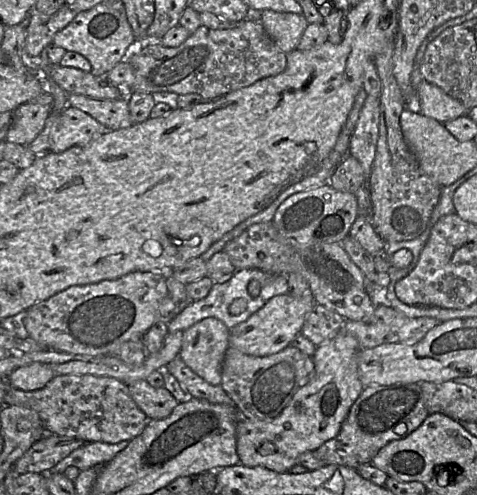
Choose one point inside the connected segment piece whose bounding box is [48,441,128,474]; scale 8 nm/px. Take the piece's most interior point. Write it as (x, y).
(95, 454)

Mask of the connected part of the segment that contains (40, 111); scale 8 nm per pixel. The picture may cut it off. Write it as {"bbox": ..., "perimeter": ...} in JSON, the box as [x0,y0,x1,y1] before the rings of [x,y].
{"bbox":[6,103,53,145],"perimeter":[[[26,103],[12,112],[12,122],[6,134],[6,141],[27,145],[42,132],[45,121],[53,111],[51,105]]]}

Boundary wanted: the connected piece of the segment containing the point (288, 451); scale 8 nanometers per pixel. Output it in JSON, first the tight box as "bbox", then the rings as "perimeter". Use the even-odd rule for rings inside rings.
{"bbox":[236,328,363,473],"perimeter":[[[344,328],[334,338],[323,342],[312,356],[315,369],[310,381],[300,387],[287,407],[274,419],[250,420],[240,418],[236,426],[236,451],[240,464],[247,467],[261,466],[286,473],[297,464],[297,458],[303,452],[313,452],[328,440],[336,437],[349,410],[363,390],[359,379],[357,355],[360,351],[358,341]]]}

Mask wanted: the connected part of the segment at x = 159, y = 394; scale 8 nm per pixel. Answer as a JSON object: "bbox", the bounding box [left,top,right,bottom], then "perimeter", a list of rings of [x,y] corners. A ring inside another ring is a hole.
{"bbox":[126,380,179,420],"perimeter":[[[146,380],[126,385],[134,402],[150,420],[168,417],[179,403],[164,387],[155,388]]]}

